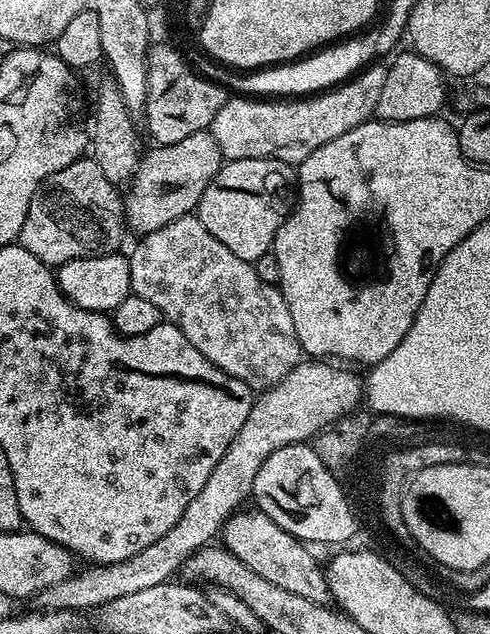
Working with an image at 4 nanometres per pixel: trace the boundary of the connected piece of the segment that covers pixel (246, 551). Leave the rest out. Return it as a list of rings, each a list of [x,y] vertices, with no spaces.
[[[239,510],[230,517],[222,526],[220,533],[221,543],[248,570],[260,574],[267,582],[273,582],[281,586],[283,590],[298,592],[300,598],[308,598],[317,604],[330,604],[330,584],[326,581],[326,573],[323,565],[318,565],[318,560],[313,556],[311,549],[303,541],[298,540],[288,530],[276,526],[272,518],[268,518],[263,512],[257,510]]]

